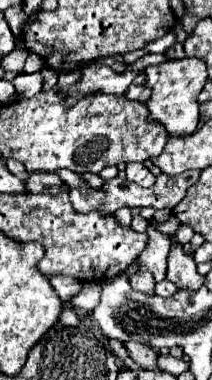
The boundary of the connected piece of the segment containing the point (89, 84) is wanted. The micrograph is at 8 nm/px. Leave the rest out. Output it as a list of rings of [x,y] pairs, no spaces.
[[[91,62],[91,66],[83,66],[83,78],[81,82],[69,92],[69,104],[75,104],[81,96],[93,94],[93,92],[103,92],[103,94],[125,94],[129,84],[138,74],[137,72],[123,72],[117,74],[109,66],[101,66]]]

